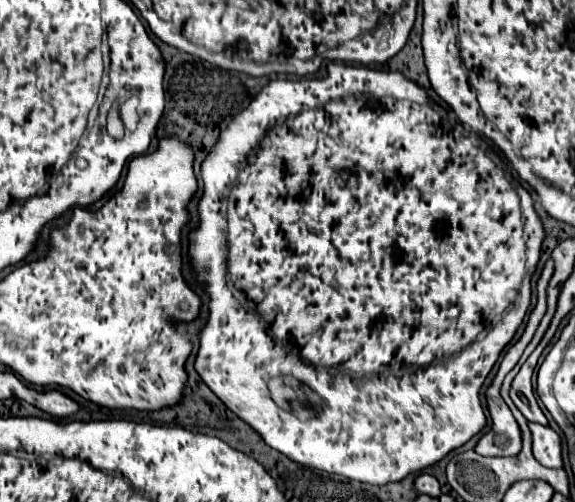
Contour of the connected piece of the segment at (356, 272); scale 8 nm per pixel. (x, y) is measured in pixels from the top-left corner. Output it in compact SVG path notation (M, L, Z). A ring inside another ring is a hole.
M328 63L324 77L270 81L252 103L228 123L202 161L200 173L204 189L198 201L200 223L188 233L190 269L196 283L208 293L210 311L200 333L200 349L194 361L194 369L202 381L232 413L246 421L266 445L288 459L370 485L398 483L410 473L432 467L486 427L480 389L504 347L514 339L530 307L530 277L540 259L540 251L538 255L530 253L528 239L536 239L532 243L538 247L544 239L540 217L532 209L532 203L530 207L526 203L526 209L522 209L522 199L516 187L512 187L506 171L494 163L488 145L484 145L476 133L446 131L442 125L444 117L430 105L390 95L424 95L424 91L400 71L380 71L346 63ZM286 107L308 109L286 117ZM226 275L232 277L242 299L234 297ZM276 385L282 385L282 389L308 387L308 391L282 391L282 397L276 397Z

